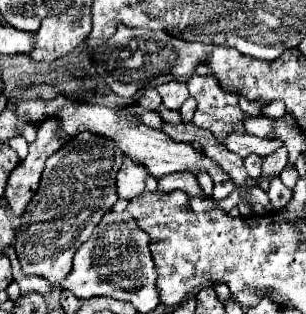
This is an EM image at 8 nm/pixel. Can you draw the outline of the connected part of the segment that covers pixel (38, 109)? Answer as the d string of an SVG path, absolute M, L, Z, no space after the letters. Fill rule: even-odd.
M59 97L59 99L53 99L51 103L23 103L23 107L19 107L19 115L25 115L27 119L31 121L45 121L47 117L57 117L61 127L59 127L59 135L61 137L75 137L77 133L81 131L97 131L97 135L103 135L103 137L109 137L113 139L115 143L119 143L119 149L133 161L133 163L139 163L143 165L153 177L161 177L165 173L173 173L173 171L189 171L193 175L199 175L199 173L209 173L213 183L215 183L215 189L213 189L213 197L215 199L225 199L229 197L237 185L235 181L229 177L227 171L223 171L223 167L209 159L205 153L197 151L191 143L179 143L179 141L173 141L169 135L165 135L163 131L155 131L155 129L149 129L145 127L143 123L135 125L135 123L129 123L125 121L125 117L119 117L115 113L115 109L109 109L109 107L101 107L101 105L83 105L83 103L73 103L71 99L67 97Z

